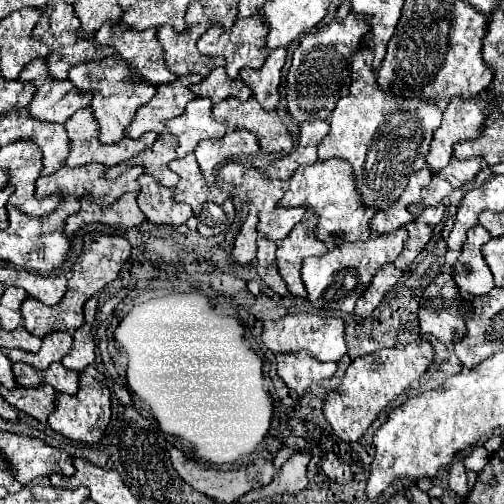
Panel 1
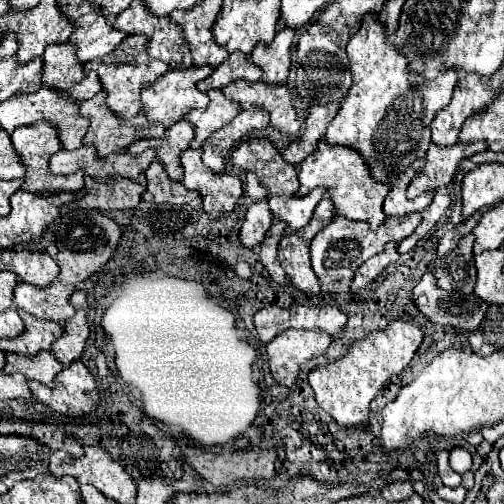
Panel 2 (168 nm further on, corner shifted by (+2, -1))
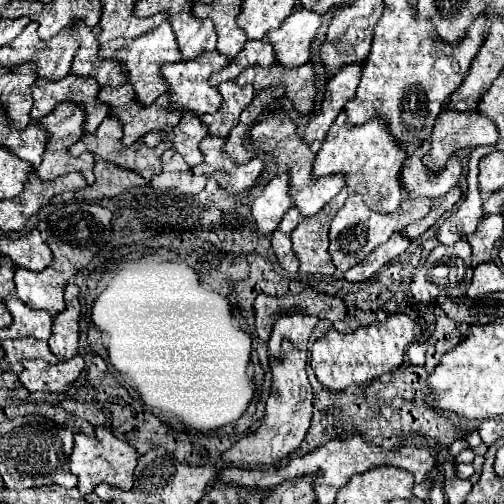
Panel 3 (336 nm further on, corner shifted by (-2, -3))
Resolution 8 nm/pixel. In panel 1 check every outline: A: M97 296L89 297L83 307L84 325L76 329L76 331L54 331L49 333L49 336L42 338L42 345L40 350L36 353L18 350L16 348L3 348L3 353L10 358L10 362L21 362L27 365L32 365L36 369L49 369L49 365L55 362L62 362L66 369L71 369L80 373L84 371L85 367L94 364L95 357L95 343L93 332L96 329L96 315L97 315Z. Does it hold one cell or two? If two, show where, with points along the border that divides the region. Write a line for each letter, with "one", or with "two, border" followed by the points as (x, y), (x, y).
A: two, border (72, 333), (72, 344), (61, 361)

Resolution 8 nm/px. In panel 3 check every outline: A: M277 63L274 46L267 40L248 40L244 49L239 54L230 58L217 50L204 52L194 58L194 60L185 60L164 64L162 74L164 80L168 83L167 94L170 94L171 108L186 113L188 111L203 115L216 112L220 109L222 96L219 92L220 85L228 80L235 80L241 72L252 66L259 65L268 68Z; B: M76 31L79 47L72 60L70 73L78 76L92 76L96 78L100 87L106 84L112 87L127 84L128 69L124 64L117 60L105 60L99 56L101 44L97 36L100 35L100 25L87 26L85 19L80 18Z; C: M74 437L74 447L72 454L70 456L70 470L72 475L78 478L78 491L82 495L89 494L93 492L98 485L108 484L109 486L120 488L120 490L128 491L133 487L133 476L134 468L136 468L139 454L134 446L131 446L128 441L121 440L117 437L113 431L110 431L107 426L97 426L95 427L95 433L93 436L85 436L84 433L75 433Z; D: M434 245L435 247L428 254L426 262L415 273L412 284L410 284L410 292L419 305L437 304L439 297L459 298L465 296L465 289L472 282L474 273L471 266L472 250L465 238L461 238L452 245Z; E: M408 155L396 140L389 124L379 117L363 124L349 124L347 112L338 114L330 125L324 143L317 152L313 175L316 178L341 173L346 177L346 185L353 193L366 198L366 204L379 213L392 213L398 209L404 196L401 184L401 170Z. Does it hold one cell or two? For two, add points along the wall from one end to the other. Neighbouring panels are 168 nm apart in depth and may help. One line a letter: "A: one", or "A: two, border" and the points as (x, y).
A: two, border (231, 59), (224, 67), (217, 69), (208, 79), (218, 89)
B: one
C: one
D: one
E: one

